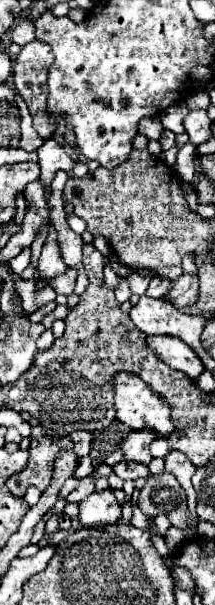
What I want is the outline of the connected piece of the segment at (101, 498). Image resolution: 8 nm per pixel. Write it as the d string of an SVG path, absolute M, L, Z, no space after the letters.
M110 489L94 491L84 501L78 503L78 519L84 527L96 523L118 523L120 521L120 503L116 501Z

